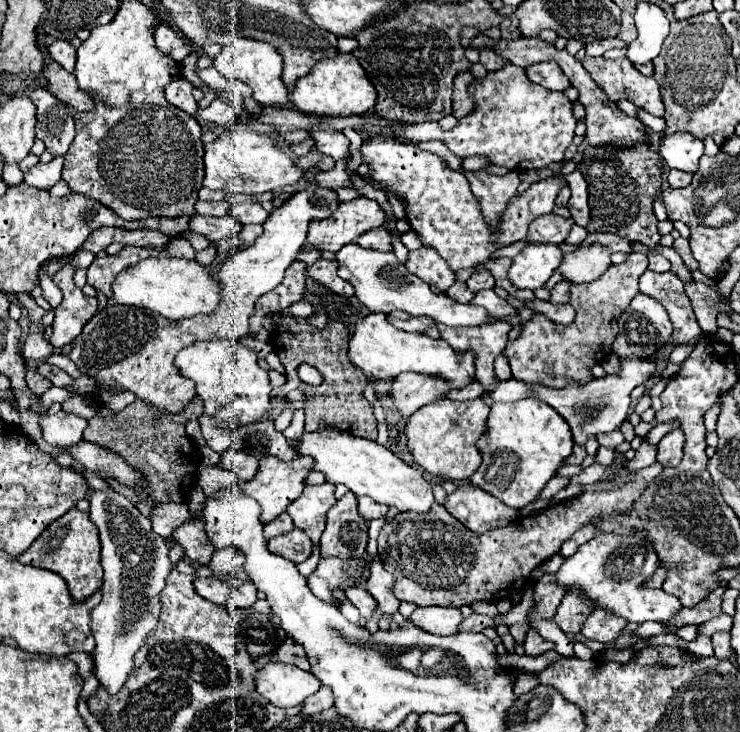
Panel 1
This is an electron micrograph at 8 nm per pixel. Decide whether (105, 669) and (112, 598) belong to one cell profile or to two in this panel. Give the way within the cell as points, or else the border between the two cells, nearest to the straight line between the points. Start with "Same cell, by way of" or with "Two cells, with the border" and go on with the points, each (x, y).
Same cell, by way of (110, 634)

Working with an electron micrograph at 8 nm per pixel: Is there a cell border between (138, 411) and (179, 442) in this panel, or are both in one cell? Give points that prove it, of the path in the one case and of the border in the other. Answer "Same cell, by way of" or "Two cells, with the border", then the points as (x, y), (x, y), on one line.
Same cell, by way of (161, 427)

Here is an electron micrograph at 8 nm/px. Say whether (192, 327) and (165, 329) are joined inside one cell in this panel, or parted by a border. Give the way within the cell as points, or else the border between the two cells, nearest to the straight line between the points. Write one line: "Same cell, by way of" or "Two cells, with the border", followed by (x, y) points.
Same cell, by way of (181, 331)

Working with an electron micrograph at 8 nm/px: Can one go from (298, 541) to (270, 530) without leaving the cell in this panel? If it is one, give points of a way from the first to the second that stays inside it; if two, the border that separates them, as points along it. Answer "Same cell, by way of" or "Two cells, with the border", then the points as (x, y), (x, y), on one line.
Two cells, with the border (269, 541), (272, 538), (276, 538), (276, 536), (289, 534), (290, 532), (292, 532), (292, 530), (295, 530), (295, 528)

